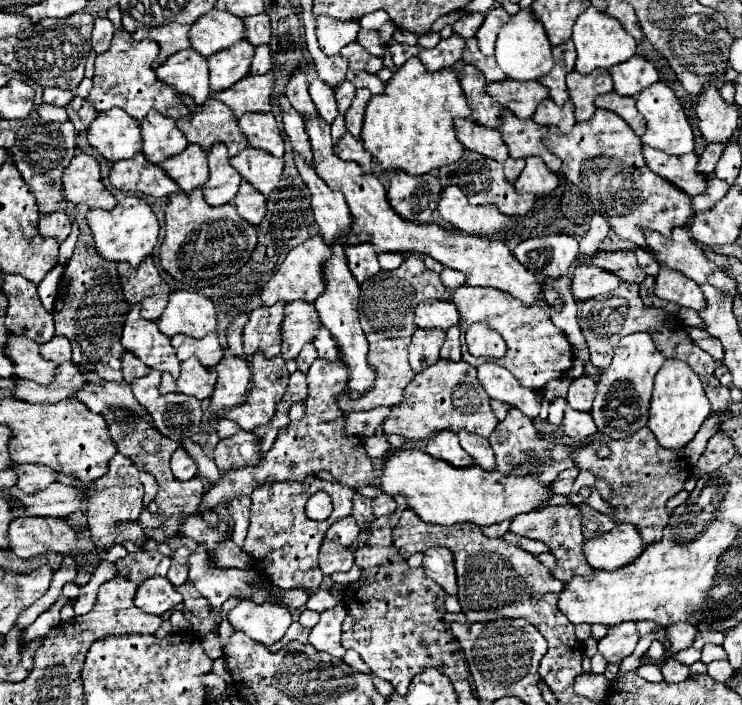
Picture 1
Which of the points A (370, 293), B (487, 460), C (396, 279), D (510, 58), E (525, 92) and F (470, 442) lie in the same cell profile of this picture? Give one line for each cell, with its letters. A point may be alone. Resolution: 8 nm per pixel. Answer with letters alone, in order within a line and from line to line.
A C
B F
D
E

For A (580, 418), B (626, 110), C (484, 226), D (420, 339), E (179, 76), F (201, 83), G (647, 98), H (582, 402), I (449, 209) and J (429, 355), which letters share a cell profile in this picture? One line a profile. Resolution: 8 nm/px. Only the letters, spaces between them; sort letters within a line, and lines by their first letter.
A
B
C I
D J
E F
G
H

